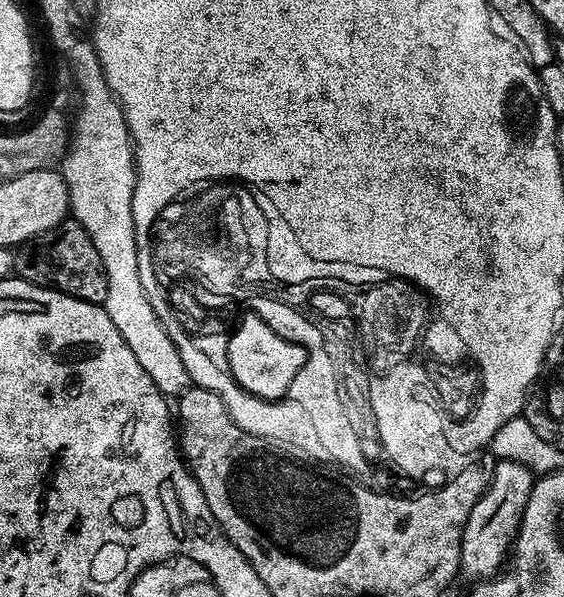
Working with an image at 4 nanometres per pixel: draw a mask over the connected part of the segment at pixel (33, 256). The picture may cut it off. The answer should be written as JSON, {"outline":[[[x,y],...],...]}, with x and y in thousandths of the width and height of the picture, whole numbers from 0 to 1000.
{"outline":[[[108,370],[85,389],[71,392],[46,420],[30,439],[30,462],[60,477],[76,477],[82,484],[98,484],[135,501],[149,501],[165,511],[181,511],[186,506],[191,494],[191,467],[184,441],[177,441],[170,407],[163,407],[156,387],[149,387],[140,370]]]}

